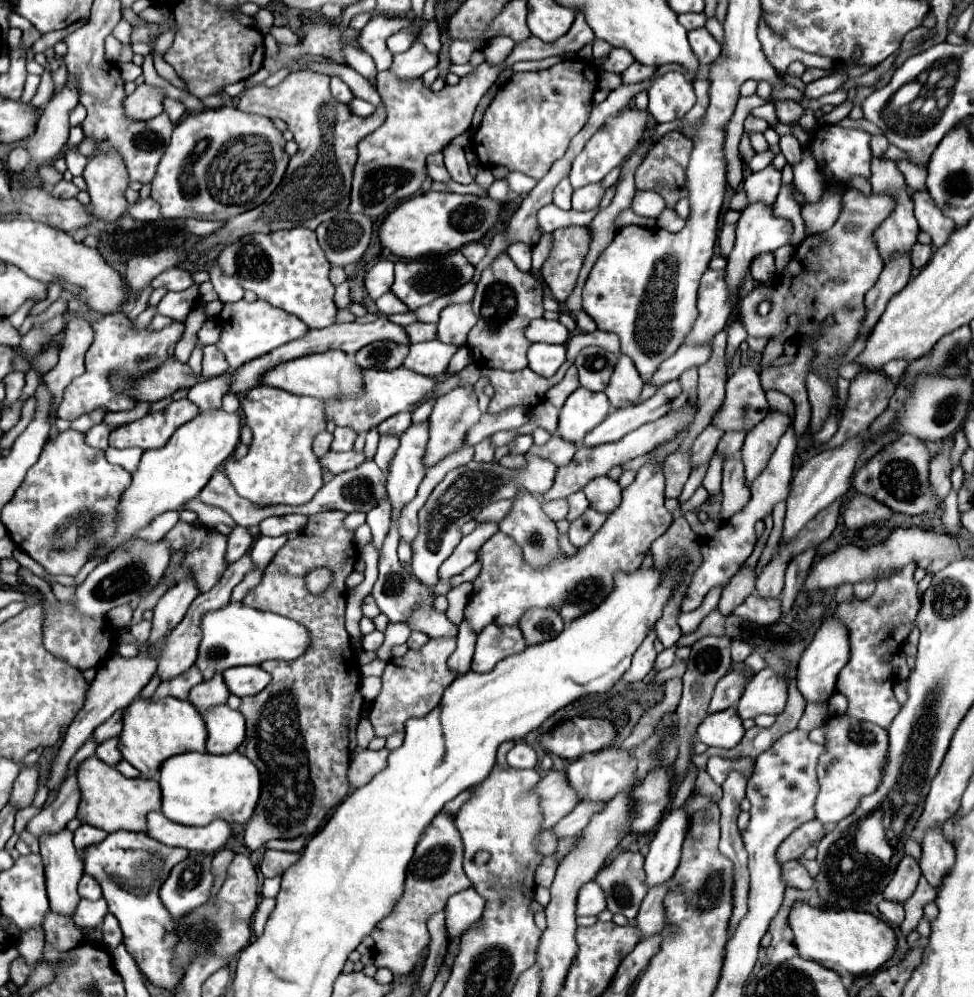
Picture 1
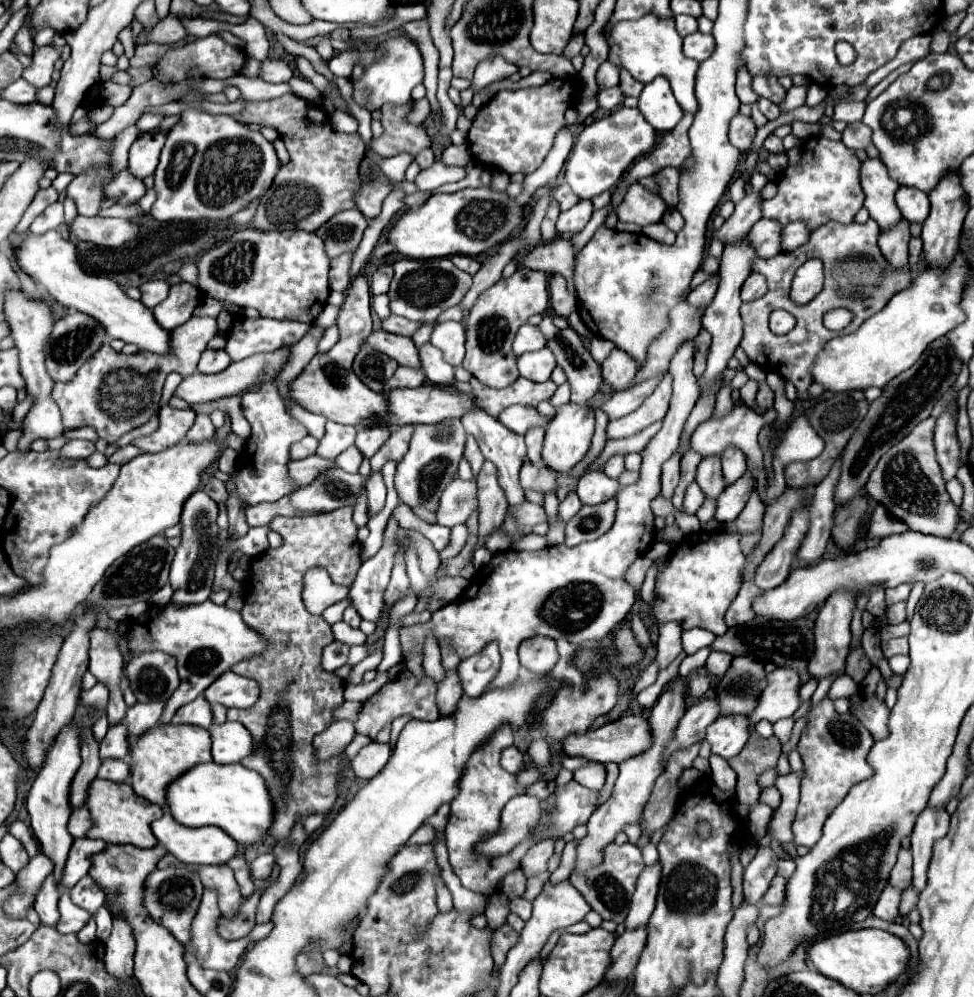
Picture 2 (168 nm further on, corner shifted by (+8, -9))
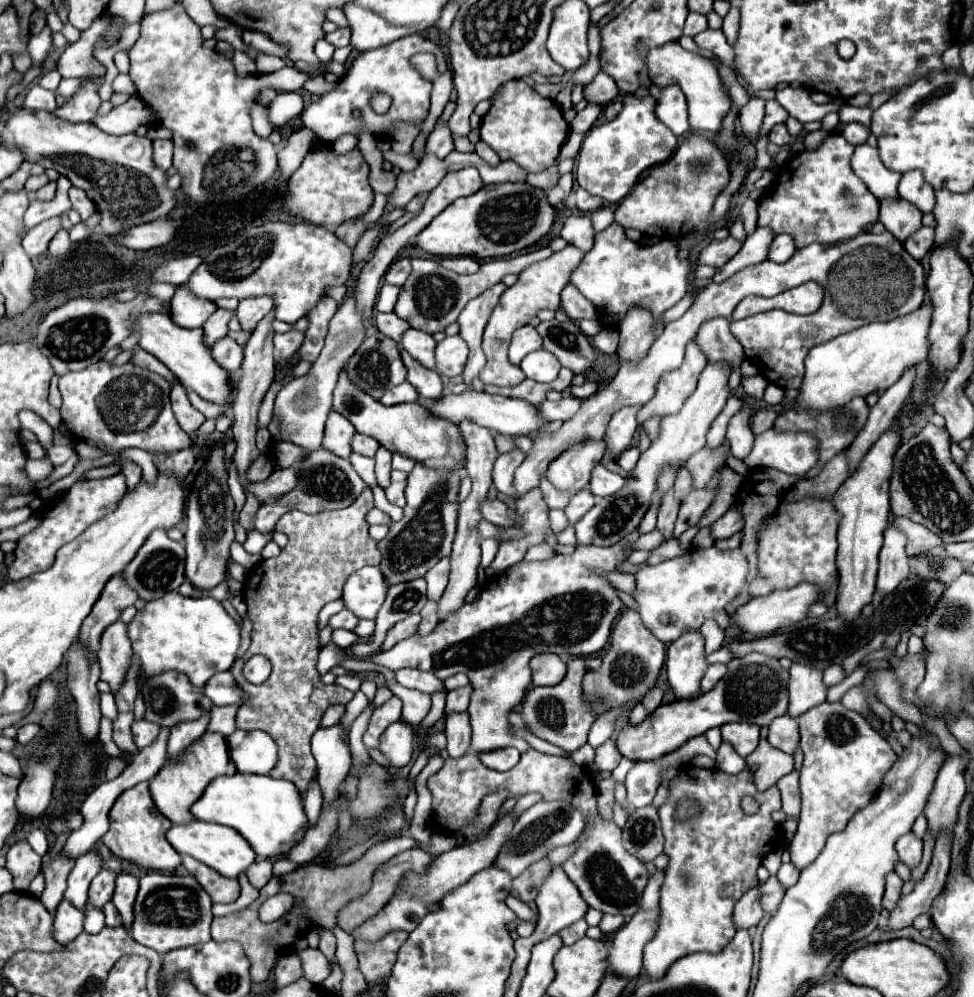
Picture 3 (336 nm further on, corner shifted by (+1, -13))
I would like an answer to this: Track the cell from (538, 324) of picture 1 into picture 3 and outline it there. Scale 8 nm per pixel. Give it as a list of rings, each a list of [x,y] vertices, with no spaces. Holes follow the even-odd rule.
[[[522,326],[512,336],[508,358],[512,364],[520,364],[526,354],[536,352],[540,348],[542,348],[542,338],[540,338],[540,334],[536,334],[536,328],[534,326]]]

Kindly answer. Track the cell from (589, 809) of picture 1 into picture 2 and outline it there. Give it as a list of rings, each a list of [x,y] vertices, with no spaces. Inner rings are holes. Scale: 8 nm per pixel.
[[[543,840],[527,850],[527,854],[521,858],[521,870],[525,878],[537,876],[547,870],[547,860],[553,856],[553,844],[555,840]]]

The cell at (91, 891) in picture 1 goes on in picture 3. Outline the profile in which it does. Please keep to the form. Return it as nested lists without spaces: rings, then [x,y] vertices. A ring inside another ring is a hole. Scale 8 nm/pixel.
[[[102,870],[90,884],[88,890],[88,904],[96,906],[96,908],[104,908],[108,904],[108,900],[112,900],[112,892],[114,892],[114,880],[116,874],[110,870]]]

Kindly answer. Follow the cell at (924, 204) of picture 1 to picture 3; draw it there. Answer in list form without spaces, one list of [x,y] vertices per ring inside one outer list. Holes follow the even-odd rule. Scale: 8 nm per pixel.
[[[912,170],[902,176],[898,184],[898,194],[906,202],[912,202],[922,214],[928,214],[934,210],[934,204],[936,204],[934,190],[926,184],[926,180],[922,178],[922,172],[918,170]]]

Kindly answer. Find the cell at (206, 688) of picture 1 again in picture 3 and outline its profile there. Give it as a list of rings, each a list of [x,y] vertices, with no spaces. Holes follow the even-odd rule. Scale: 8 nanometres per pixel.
[[[204,714],[204,718],[198,718],[196,722],[178,722],[172,730],[170,730],[170,738],[168,738],[168,756],[176,756],[178,752],[182,752],[186,746],[190,746],[194,740],[198,740],[206,728],[208,728],[210,716]]]

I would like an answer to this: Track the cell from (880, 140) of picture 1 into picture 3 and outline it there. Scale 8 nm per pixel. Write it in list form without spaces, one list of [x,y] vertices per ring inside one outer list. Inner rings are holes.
[[[852,122],[852,124],[846,124],[844,130],[842,130],[842,136],[852,144],[852,146],[860,146],[868,140],[870,136],[870,128],[866,128],[864,124],[858,124],[858,122]]]

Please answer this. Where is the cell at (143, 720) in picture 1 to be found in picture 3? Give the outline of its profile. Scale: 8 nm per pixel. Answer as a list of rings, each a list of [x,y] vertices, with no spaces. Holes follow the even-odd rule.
[[[206,732],[192,746],[184,748],[178,756],[168,756],[160,772],[150,780],[150,794],[156,802],[156,808],[174,824],[188,824],[194,820],[190,814],[190,806],[200,798],[208,782],[218,776],[236,774],[236,766],[230,760],[228,744],[222,734]]]

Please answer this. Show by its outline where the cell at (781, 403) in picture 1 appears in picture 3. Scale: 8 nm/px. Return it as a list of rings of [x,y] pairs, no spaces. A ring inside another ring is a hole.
[[[710,546],[706,550],[690,548],[684,556],[676,556],[670,560],[664,560],[656,566],[644,566],[636,572],[636,584],[638,594],[634,596],[640,604],[640,616],[644,626],[662,642],[674,642],[680,634],[688,630],[700,630],[700,626],[712,618],[722,630],[730,628],[730,616],[726,614],[726,604],[730,604],[736,594],[740,594],[744,582],[748,576],[748,560],[744,558],[740,548],[734,550],[718,550],[716,546]]]

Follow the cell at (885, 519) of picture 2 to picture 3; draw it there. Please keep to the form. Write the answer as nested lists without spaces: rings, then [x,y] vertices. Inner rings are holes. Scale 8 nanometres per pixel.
[[[894,516],[896,520],[896,526],[900,526],[900,530],[904,530],[908,542],[906,542],[906,552],[908,556],[914,556],[914,554],[920,554],[924,550],[930,550],[934,546],[940,546],[942,540],[936,538],[936,534],[932,534],[928,528],[904,518],[904,516]]]

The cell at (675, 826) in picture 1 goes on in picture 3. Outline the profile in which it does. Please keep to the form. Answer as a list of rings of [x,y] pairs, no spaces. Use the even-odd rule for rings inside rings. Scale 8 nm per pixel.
[[[638,910],[632,920],[620,928],[612,940],[608,972],[634,978],[642,970],[642,950],[654,938],[660,910]]]

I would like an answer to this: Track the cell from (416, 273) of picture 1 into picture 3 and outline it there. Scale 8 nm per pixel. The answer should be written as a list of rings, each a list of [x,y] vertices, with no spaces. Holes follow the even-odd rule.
[[[546,246],[546,248],[526,252],[526,254],[510,258],[510,260],[490,260],[490,262],[484,262],[476,274],[470,274],[470,276],[460,276],[460,274],[440,266],[440,262],[436,262],[432,258],[414,258],[412,272],[410,272],[408,280],[404,282],[404,286],[400,288],[400,296],[398,296],[394,312],[400,318],[408,320],[412,324],[412,328],[434,334],[438,330],[444,330],[450,322],[456,322],[458,314],[468,304],[468,300],[480,296],[490,286],[498,284],[506,274],[520,274],[524,268],[540,262],[542,258],[552,256],[552,252],[554,250],[550,246]]]

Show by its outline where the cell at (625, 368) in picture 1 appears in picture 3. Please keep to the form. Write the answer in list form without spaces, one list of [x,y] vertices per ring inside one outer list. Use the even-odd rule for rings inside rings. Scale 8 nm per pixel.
[[[632,308],[620,322],[620,344],[618,358],[620,362],[640,362],[648,354],[654,334],[652,334],[652,314],[644,308]]]

